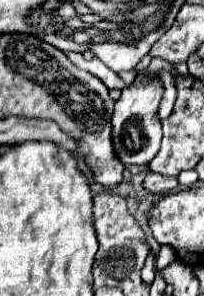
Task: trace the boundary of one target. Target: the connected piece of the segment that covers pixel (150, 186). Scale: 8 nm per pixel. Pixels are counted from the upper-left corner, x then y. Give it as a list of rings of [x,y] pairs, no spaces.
[[[148,173],[142,187],[148,191],[148,193],[168,193],[172,189],[178,187],[179,182],[177,177],[164,177],[162,175],[156,175],[156,173]]]

